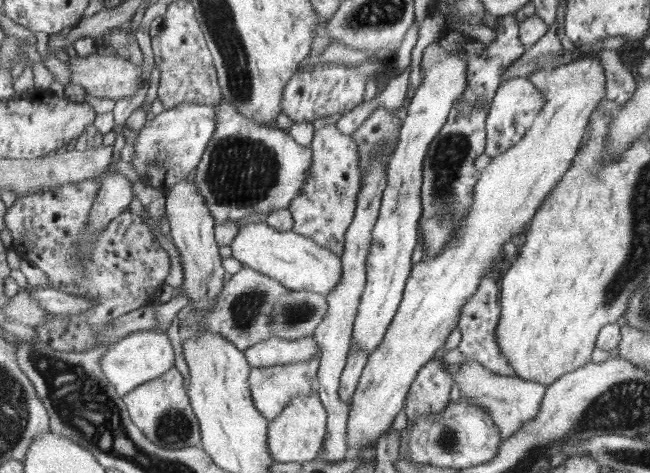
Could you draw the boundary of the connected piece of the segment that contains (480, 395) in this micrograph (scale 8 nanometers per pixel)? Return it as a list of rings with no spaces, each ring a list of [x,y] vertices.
[[[461,361],[460,370],[454,374],[456,384],[461,390],[461,397],[472,403],[484,406],[502,430],[502,442],[515,434],[525,422],[533,420],[539,414],[541,400],[546,396],[548,386],[543,383],[528,381],[522,377],[501,376],[485,368],[480,362]]]

